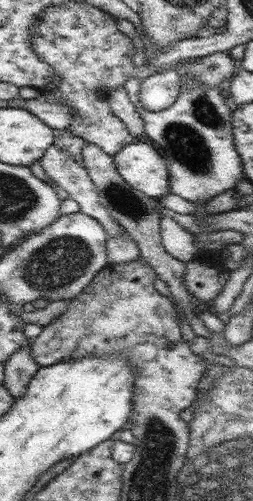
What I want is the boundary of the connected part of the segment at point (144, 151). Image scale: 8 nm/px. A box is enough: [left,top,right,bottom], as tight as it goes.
[114,141,170,198]

